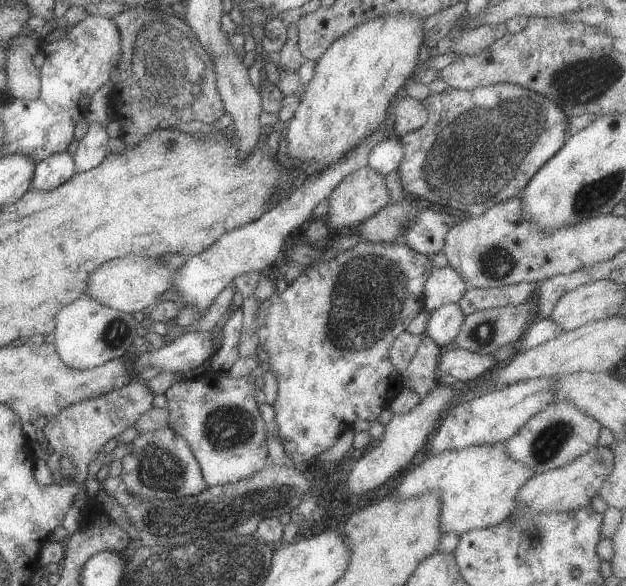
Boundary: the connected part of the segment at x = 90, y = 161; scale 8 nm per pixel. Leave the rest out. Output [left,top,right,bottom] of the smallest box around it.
[74,121,110,173]

